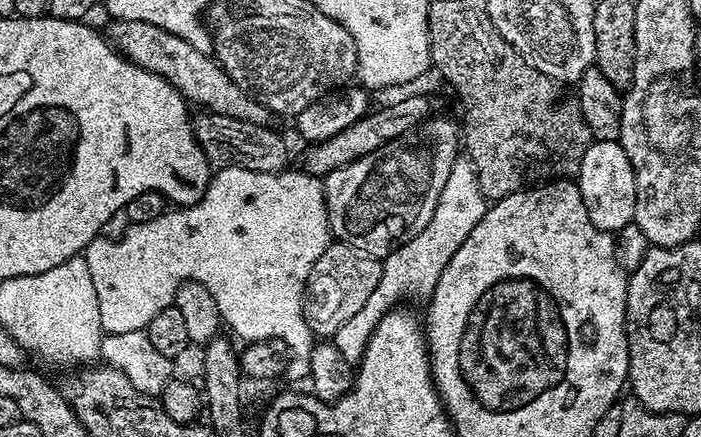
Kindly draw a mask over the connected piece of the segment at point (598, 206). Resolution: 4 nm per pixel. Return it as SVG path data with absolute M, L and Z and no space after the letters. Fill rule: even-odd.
M595 140L582 156L576 183L582 194L583 205L594 223L603 232L618 234L634 222L637 202L637 184L634 182L633 166L626 157L625 148L617 140Z

